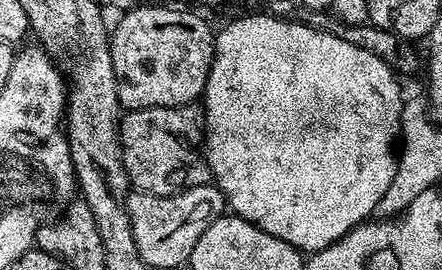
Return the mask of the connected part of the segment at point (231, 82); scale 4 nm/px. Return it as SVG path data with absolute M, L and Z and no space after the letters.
M242 16L239 20L224 25L222 29L217 29L214 57L204 93L204 155L213 183L226 199L227 209L242 220L255 224L260 230L288 242L303 254L324 250L329 244L335 244L340 237L349 234L373 213L376 202L384 198L384 190L388 190L392 183L392 174L396 174L396 141L402 127L404 99L404 91L402 92L397 79L399 80L399 77L394 68L376 54L369 53L360 46L354 46L351 42L344 42L332 34L310 29L301 22L293 24L290 20L277 20L274 16Z

